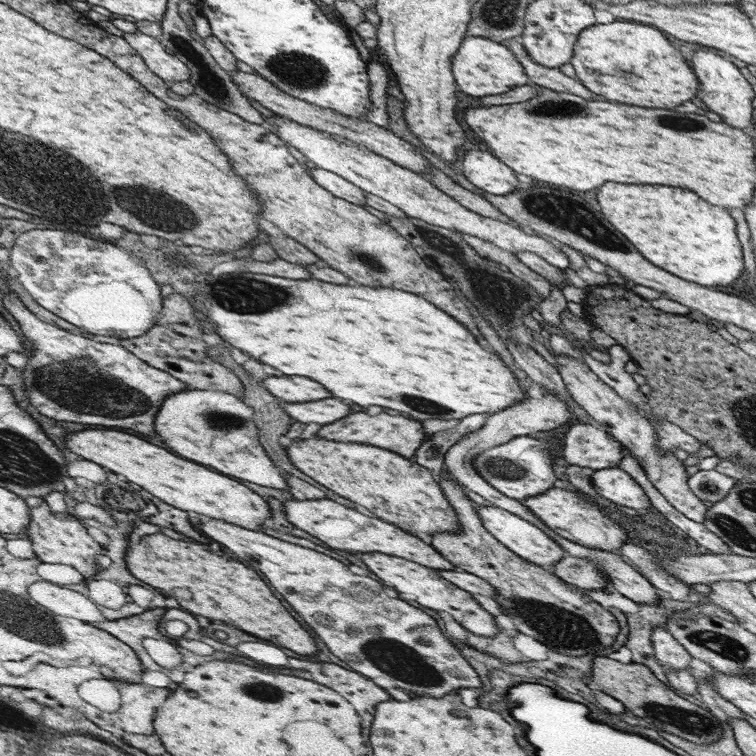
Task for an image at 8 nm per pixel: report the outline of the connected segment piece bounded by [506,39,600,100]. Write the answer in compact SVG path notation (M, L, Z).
M508 39L508 48L516 55L518 62L524 67L526 74L531 83L536 83L540 87L546 87L555 91L562 91L565 93L576 94L576 96L584 96L588 100L598 100L598 94L592 94L588 88L580 81L574 81L573 78L568 77L558 68L548 68L544 65L538 64L529 57L523 44L520 44L516 39Z

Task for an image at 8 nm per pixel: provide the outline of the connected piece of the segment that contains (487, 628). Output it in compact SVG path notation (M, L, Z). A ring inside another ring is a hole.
M355 553L355 555L370 568L380 580L391 588L396 588L398 594L412 594L416 602L431 608L436 612L448 613L460 626L480 636L494 636L497 633L492 615L474 600L470 592L458 588L445 578L438 576L436 569L422 566L406 558L398 558L382 553Z

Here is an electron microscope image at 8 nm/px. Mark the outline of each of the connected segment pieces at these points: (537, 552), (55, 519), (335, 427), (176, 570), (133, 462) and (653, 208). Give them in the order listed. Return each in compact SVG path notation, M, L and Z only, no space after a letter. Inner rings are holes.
M475 506L479 514L481 523L485 529L492 534L498 542L501 542L506 548L509 548L513 553L521 556L525 561L533 562L538 566L551 569L560 558L566 555L562 546L550 536L548 536L540 527L504 510L497 506Z
M46 501L40 505L30 508L31 522L24 532L31 540L34 554L41 562L50 564L65 564L72 566L83 574L86 579L94 578L97 570L96 556L104 552L104 547L92 539L86 531L86 527L80 523L79 518L70 511L66 513L54 513L48 508Z
M352 412L346 418L332 422L328 426L322 426L318 430L317 436L328 440L338 440L338 442L358 442L368 444L370 446L380 446L386 450L392 450L404 458L414 458L416 450L424 440L424 432L420 422L410 420L410 418L402 418L402 416L390 416L390 414L364 414L364 412Z
M156 532L142 538L138 544L131 543L126 549L125 561L132 576L148 584L148 588L176 598L180 606L192 614L200 614L210 620L222 620L248 634L270 640L278 647L286 646L296 654L308 656L308 659L316 654L316 642L310 633L290 616L290 612L280 604L258 572L236 560L216 556L192 540L174 540L162 532Z
M86 430L86 432L72 432L66 436L66 448L94 464L100 464L104 468L108 468L110 472L116 472L116 474L124 474L130 482L139 484L144 488L142 493L150 492L150 494L164 500L166 504L170 506L176 506L180 510L188 510L188 512L198 512L198 514L204 514L204 516L210 516L210 518L224 518L226 522L237 524L243 528L258 531L259 528L264 525L271 515L270 505L267 500L264 500L259 494L256 494L254 490L246 487L244 483L233 480L224 474L218 474L218 472L212 472L212 470L206 470L204 466L196 464L196 462L190 462L190 460L184 460L164 448L158 448L142 438L136 438L136 436L130 436L130 434L124 434L124 432L118 432L118 430Z
M606 182L600 186L596 200L602 206L604 218L614 224L648 262L678 278L702 286L728 286L744 270L734 218L726 208L712 206L690 190Z

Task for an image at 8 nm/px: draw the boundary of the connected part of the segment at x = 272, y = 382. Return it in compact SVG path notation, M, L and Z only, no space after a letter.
M274 376L274 378L266 378L262 385L276 398L285 402L312 402L312 400L330 398L330 392L310 378Z

